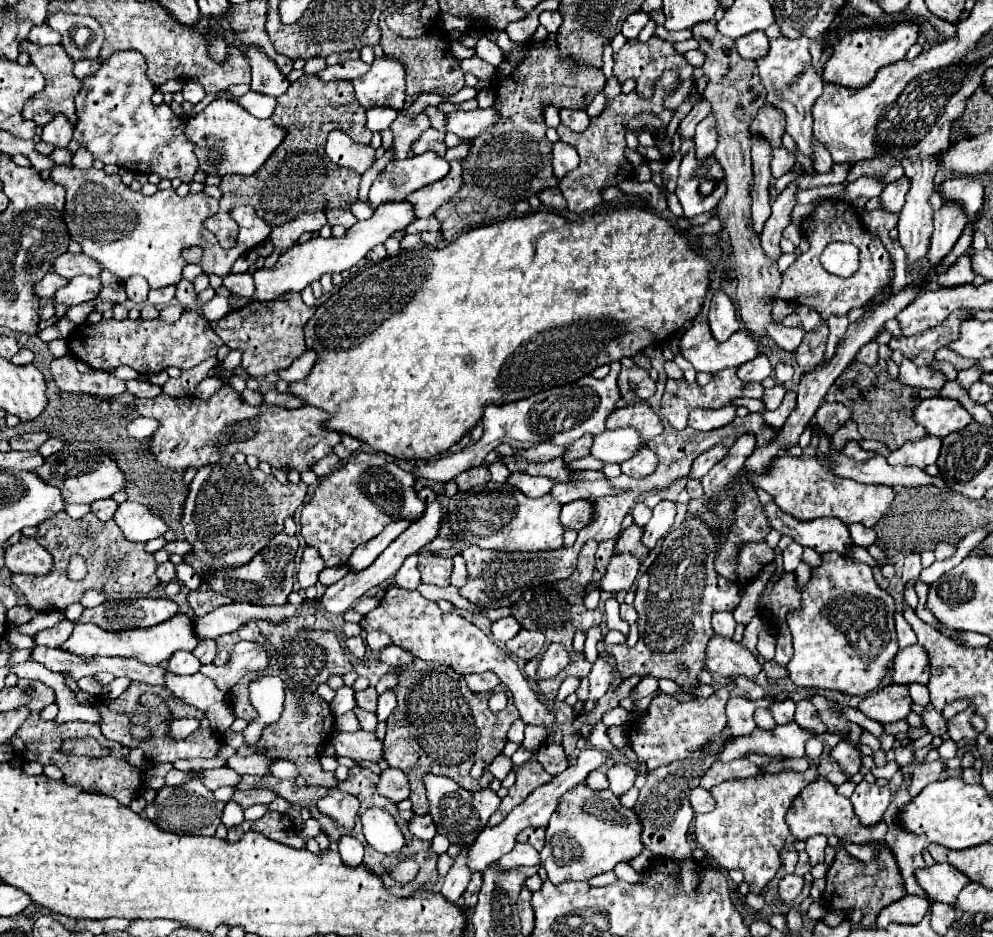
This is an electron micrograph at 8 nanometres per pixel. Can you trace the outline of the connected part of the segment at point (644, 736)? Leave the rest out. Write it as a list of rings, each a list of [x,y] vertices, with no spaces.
[[[726,688],[716,690],[710,698],[696,698],[692,702],[678,702],[668,694],[660,694],[648,706],[648,716],[644,722],[630,726],[630,746],[640,760],[648,764],[648,770],[666,766],[676,760],[688,758],[692,752],[702,750],[710,744],[714,734],[720,734],[726,728],[726,700],[730,698]]]

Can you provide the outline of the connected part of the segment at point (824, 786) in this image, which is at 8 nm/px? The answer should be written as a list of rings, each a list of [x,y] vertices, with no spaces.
[[[822,776],[814,782],[810,782],[804,792],[800,792],[800,796],[792,802],[788,814],[786,814],[786,824],[792,832],[792,836],[796,840],[808,840],[810,836],[816,834],[824,834],[824,836],[838,836],[844,842],[852,842],[852,844],[878,844],[882,842],[882,838],[886,836],[888,826],[884,822],[878,822],[876,826],[862,826],[852,810],[852,802],[844,796],[840,796],[836,792],[836,788],[824,780]]]

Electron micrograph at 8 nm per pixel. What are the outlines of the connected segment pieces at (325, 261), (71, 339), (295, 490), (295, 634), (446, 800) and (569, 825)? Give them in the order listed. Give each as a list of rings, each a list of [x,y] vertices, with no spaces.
[[[402,200],[402,202],[388,202],[382,204],[374,210],[372,218],[356,222],[356,226],[352,226],[346,236],[342,238],[320,238],[320,235],[314,235],[312,240],[308,240],[306,244],[298,244],[292,250],[288,250],[286,254],[280,256],[276,268],[260,268],[254,272],[254,298],[256,300],[274,300],[278,296],[282,296],[288,290],[300,292],[304,290],[308,284],[312,284],[314,280],[320,280],[322,274],[338,274],[344,272],[352,266],[356,266],[376,244],[384,244],[394,232],[404,232],[416,218],[414,212],[414,204]]]
[[[184,310],[182,316],[166,324],[162,320],[100,320],[92,326],[76,326],[74,332],[68,336],[68,348],[74,356],[84,360],[86,364],[94,366],[96,370],[112,370],[116,366],[132,366],[136,372],[160,372],[170,366],[176,366],[180,370],[190,370],[198,366],[200,362],[216,356],[218,348],[222,346],[222,340],[218,334],[210,328],[210,322],[194,312]]]
[[[214,464],[214,466],[202,466],[202,470],[196,472],[194,480],[188,486],[188,496],[182,506],[182,528],[186,542],[192,546],[192,552],[184,556],[184,562],[194,568],[198,576],[206,576],[208,572],[226,570],[226,568],[238,568],[248,564],[276,534],[284,530],[284,520],[288,516],[294,516],[296,508],[306,498],[306,484],[280,484],[274,476],[264,474],[262,470],[250,470],[248,464]]]
[[[252,620],[246,626],[238,628],[236,632],[228,636],[220,636],[216,640],[218,644],[218,654],[214,660],[220,660],[220,666],[228,662],[230,652],[236,642],[240,640],[256,640],[256,642],[266,642],[266,646],[272,646],[272,674],[280,676],[286,688],[286,702],[284,702],[284,714],[282,718],[264,730],[260,738],[260,746],[266,750],[262,754],[266,756],[282,756],[284,760],[290,760],[298,766],[298,774],[306,780],[310,786],[326,786],[326,788],[336,788],[338,780],[334,772],[324,772],[320,766],[320,754],[318,748],[332,736],[334,728],[334,716],[330,706],[316,694],[318,684],[326,682],[330,674],[346,674],[352,670],[350,660],[346,658],[338,638],[334,632],[324,632],[324,630],[308,630],[308,628],[290,628],[288,624],[282,626],[270,626],[268,630],[268,620]]]
[[[424,774],[426,784],[426,798],[430,802],[430,816],[438,828],[440,834],[444,834],[450,844],[472,844],[478,836],[478,832],[488,824],[488,818],[498,810],[500,796],[492,792],[490,788],[470,792],[460,788],[454,780],[438,776],[438,774]]]
[[[576,786],[562,796],[556,812],[546,828],[546,844],[540,852],[540,862],[552,884],[566,880],[588,880],[612,870],[618,862],[630,862],[642,852],[642,826],[634,810],[620,806],[610,790],[594,792],[586,786]]]

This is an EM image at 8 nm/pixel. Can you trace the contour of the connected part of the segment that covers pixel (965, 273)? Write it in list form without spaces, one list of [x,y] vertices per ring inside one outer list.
[[[964,254],[946,272],[938,276],[938,286],[962,286],[972,280],[974,280],[974,272],[970,270],[970,260]]]

